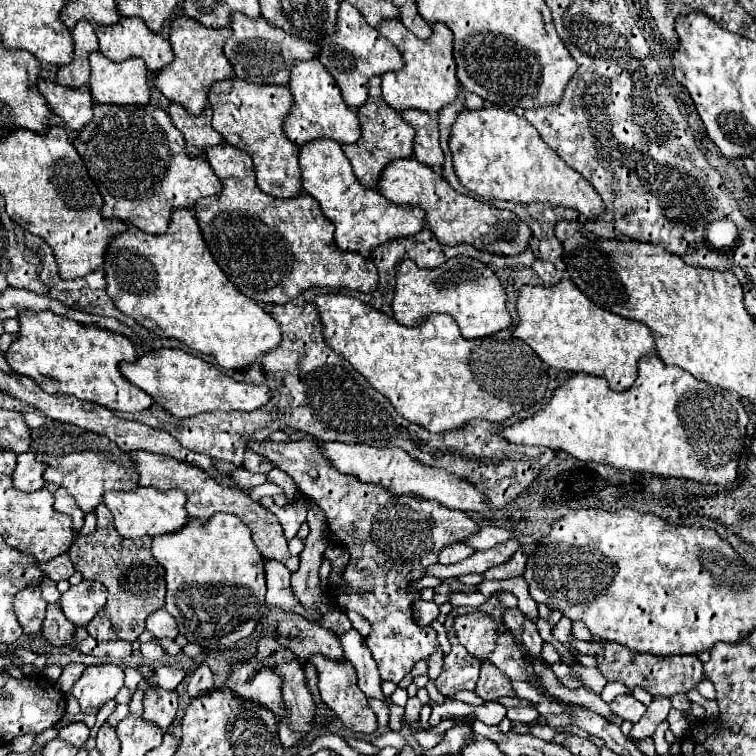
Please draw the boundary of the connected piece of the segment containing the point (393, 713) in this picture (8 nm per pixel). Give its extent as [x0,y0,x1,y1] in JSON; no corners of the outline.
[388,701,404,731]

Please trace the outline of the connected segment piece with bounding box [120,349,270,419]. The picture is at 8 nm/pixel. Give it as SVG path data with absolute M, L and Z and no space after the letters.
M156 349L140 355L134 363L120 363L120 373L136 387L146 391L154 403L164 407L166 413L184 419L194 417L202 411L254 411L270 401L270 391L266 385L238 383L224 375L212 363L194 357L182 349Z

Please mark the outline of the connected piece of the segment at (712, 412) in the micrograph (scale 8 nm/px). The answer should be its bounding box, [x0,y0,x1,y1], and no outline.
[502,357,748,485]

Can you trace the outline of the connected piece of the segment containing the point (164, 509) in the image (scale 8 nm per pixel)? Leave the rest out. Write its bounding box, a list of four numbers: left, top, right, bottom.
[104,487,188,539]

